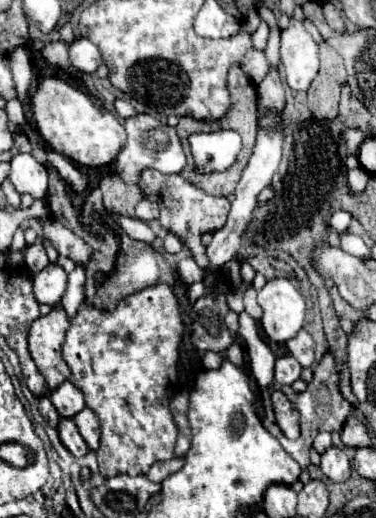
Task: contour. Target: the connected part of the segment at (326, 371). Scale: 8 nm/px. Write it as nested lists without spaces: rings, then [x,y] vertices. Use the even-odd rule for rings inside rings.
[[[326,351],[326,353],[324,353],[322,361],[320,361],[320,363],[316,365],[316,369],[314,369],[314,379],[308,383],[308,389],[306,389],[304,393],[294,393],[290,387],[278,385],[278,383],[274,381],[274,383],[270,385],[270,389],[262,393],[262,401],[264,401],[264,413],[266,413],[266,415],[264,415],[264,427],[266,427],[274,437],[278,437],[280,445],[284,447],[284,451],[290,453],[290,455],[300,463],[300,467],[304,467],[304,469],[310,465],[308,451],[310,451],[310,447],[312,447],[314,437],[316,437],[320,431],[340,431],[342,425],[344,425],[344,421],[346,421],[346,419],[350,417],[350,413],[352,413],[352,405],[350,405],[350,403],[342,397],[342,393],[340,393],[340,375],[338,375],[336,359],[334,359],[332,351]],[[272,391],[282,391],[282,393],[294,403],[296,411],[300,413],[300,437],[298,437],[298,439],[288,439],[288,437],[280,431],[280,427],[278,427],[278,423],[276,423],[274,409],[272,409],[272,401],[270,401]]]

